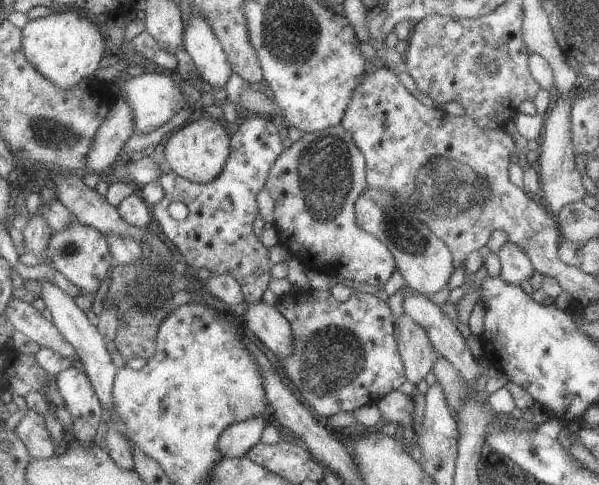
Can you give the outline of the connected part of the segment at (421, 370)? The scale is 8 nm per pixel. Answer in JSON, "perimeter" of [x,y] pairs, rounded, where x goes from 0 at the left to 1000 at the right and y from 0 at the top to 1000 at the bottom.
{"perimeter":[[[681,645],[659,654],[659,676],[681,786],[701,790],[723,765],[728,744],[741,738],[741,732],[725,715],[715,682],[705,670],[698,670]]]}

